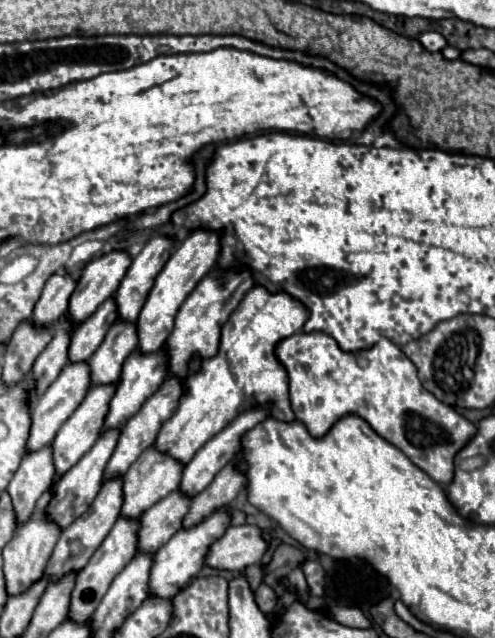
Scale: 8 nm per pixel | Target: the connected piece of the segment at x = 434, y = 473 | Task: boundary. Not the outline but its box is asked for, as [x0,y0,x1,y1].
[275,332,475,482]

